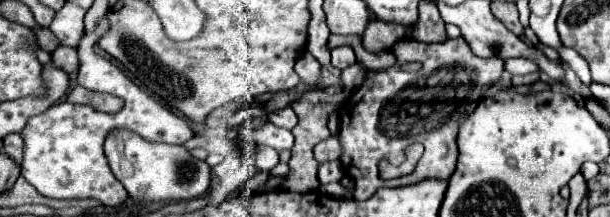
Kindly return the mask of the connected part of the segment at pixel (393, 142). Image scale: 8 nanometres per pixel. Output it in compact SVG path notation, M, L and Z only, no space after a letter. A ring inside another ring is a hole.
M453 38L443 44L423 44L416 40L399 40L391 50L397 56L397 64L387 70L381 70L381 72L369 70L363 86L355 92L355 96L351 100L347 100L343 104L341 116L339 116L339 142L343 148L341 164L345 168L345 174L355 178L355 194L353 196L357 196L357 200L369 198L375 190L379 190L383 186L407 186L407 184L415 184L415 182L421 182L427 178L447 180L453 174L453 168L457 162L455 138L457 138L457 128L459 128L461 120L477 106L477 102L483 98L483 92L487 90L487 86L497 82L503 74L503 60L475 56L471 52L467 40L463 40L463 38ZM413 60L423 64L423 68L419 72L409 74L409 72L399 70L399 64L413 62ZM415 142L421 142L425 146L425 152L419 158L415 170L411 174L395 178L395 180L381 180L379 178L379 162L381 160L395 162L397 160L395 156L399 156L399 154L403 156L405 148Z

